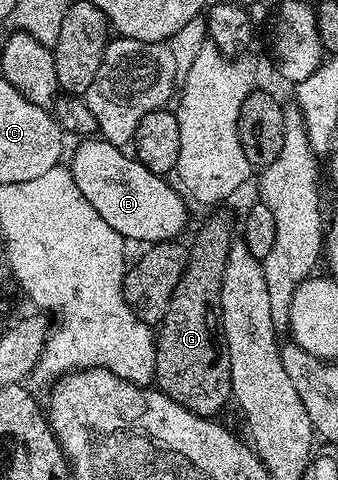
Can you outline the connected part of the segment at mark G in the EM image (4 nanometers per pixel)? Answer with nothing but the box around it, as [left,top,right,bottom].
[155,215,235,417]

